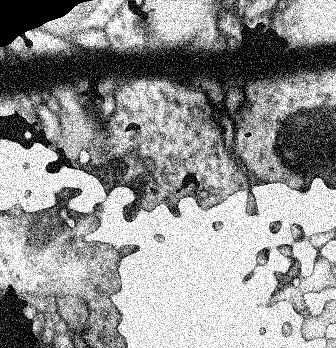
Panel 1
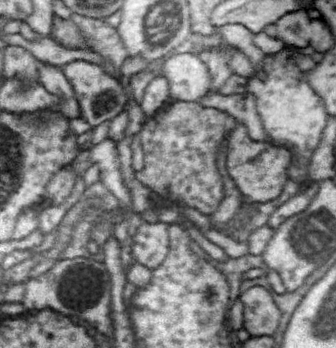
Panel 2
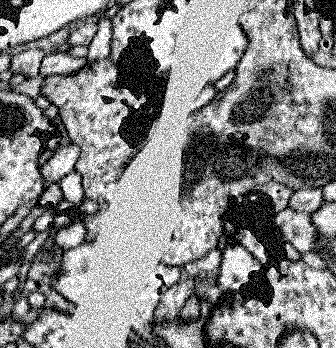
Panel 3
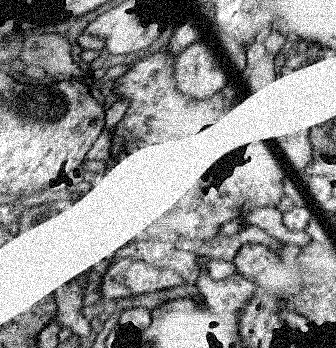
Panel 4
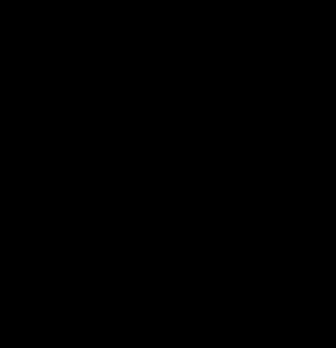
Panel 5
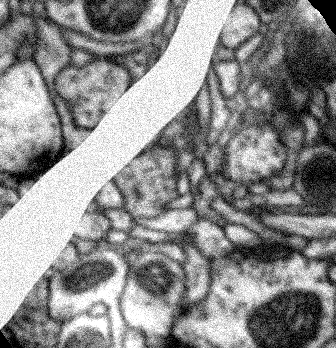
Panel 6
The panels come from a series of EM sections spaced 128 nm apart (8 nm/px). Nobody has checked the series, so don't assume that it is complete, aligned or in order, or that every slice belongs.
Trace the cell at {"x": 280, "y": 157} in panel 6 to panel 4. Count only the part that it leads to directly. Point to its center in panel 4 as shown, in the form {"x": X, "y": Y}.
{"x": 100, "y": 149}

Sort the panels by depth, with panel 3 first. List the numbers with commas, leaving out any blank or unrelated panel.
3, 1, 4, 2, 6

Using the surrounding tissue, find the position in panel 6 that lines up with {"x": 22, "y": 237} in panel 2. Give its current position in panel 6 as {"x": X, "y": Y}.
{"x": 325, "y": 259}

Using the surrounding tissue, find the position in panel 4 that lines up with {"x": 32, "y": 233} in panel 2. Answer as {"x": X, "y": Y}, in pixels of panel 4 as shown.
{"x": 116, "y": 311}

